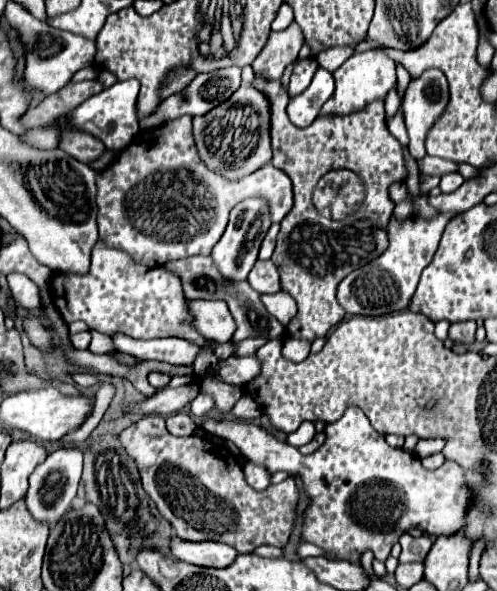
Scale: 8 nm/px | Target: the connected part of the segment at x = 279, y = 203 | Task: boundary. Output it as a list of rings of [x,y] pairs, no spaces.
[[[183,115],[177,121],[167,125],[159,125],[159,129],[145,129],[139,131],[129,147],[125,147],[119,157],[103,171],[97,191],[97,205],[99,205],[99,239],[115,249],[123,249],[131,255],[133,261],[157,267],[165,261],[175,261],[191,255],[209,255],[215,241],[223,235],[227,227],[229,211],[247,197],[263,197],[271,209],[271,221],[279,223],[287,211],[293,207],[293,193],[291,193],[291,179],[281,169],[275,169],[271,163],[263,165],[255,173],[239,179],[227,181],[221,175],[209,171],[195,151],[195,143],[191,137],[191,117]]]

